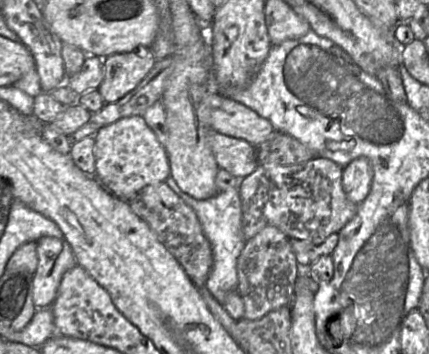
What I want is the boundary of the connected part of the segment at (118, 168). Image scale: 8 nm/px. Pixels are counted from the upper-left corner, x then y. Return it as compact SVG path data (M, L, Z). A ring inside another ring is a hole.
M130 116L106 126L94 135L95 174L99 182L119 199L129 202L144 187L170 176L165 148L142 116Z

